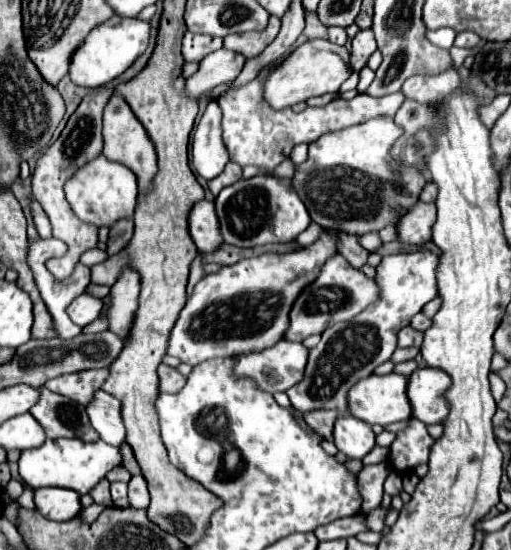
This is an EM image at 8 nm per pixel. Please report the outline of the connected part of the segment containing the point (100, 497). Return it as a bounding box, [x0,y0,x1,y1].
[89,480,113,508]

